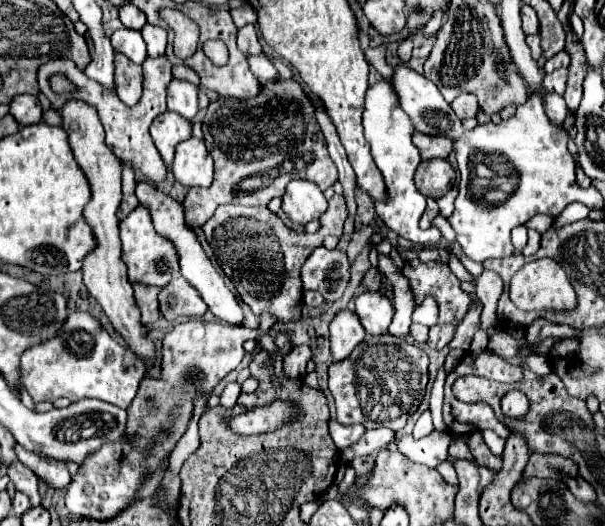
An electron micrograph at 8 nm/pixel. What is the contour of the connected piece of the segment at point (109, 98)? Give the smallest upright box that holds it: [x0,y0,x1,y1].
[39,56,173,184]

